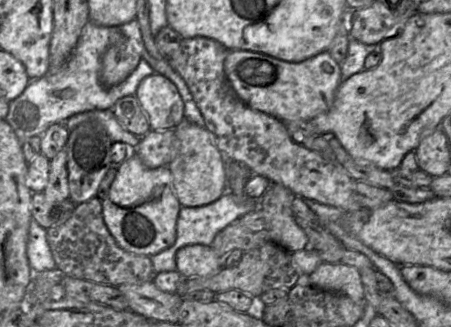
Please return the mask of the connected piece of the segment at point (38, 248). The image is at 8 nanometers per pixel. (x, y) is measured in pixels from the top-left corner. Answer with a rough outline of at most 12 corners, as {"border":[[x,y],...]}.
{"border":[[33,218],[27,256],[32,272],[56,268],[47,229]]}

